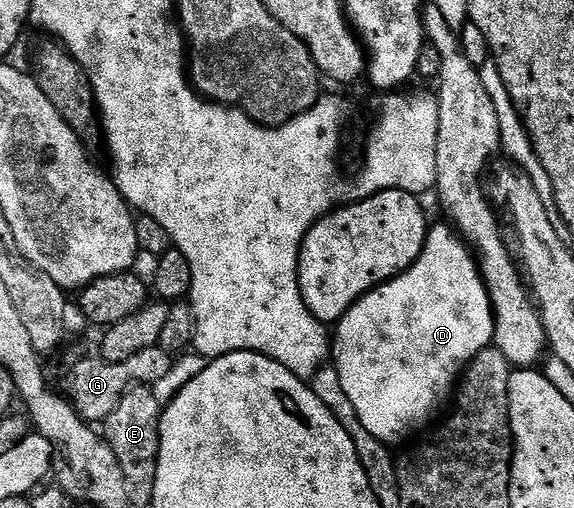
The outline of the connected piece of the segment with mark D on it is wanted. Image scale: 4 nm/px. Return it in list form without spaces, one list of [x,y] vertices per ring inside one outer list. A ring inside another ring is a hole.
[[[442,222],[428,229],[425,237],[425,245],[419,254],[417,261],[409,267],[408,270],[399,276],[394,276],[392,280],[371,292],[366,292],[361,299],[345,311],[344,316],[337,321],[335,325],[337,337],[331,340],[331,360],[337,369],[340,380],[343,382],[343,391],[347,393],[347,399],[350,400],[351,406],[355,406],[355,414],[359,414],[359,422],[371,434],[375,434],[377,440],[390,446],[396,446],[404,436],[409,436],[412,432],[417,432],[429,420],[429,415],[436,408],[441,408],[445,403],[450,403],[451,397],[455,392],[455,385],[462,375],[463,366],[468,365],[469,361],[479,354],[479,350],[490,347],[493,344],[493,307],[489,301],[489,295],[485,289],[485,283],[481,277],[481,269],[478,265],[476,255],[468,244],[462,240],[460,233],[456,228],[448,223]]]

